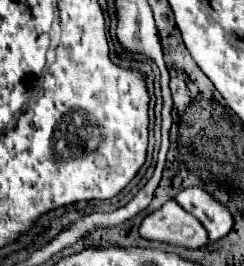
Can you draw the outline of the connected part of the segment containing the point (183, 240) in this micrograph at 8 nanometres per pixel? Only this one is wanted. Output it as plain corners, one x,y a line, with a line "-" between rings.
169,199
157,211
149,213
139,227
139,235
149,241
163,241
193,249
207,245
209,241
207,229
175,199

